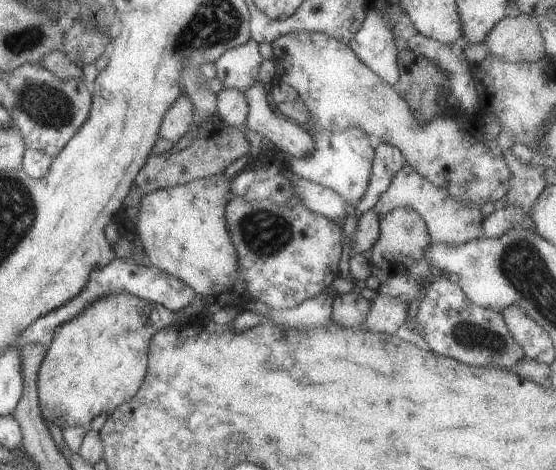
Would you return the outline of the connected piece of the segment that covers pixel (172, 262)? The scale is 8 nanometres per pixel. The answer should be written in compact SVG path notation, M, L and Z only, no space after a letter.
M214 174L204 179L195 179L182 185L159 189L141 196L133 239L143 247L150 266L184 281L197 295L204 295L208 302L222 305L226 302L245 300L243 286L238 279L238 260L236 250L230 241L224 207L229 201L229 183L226 177Z

